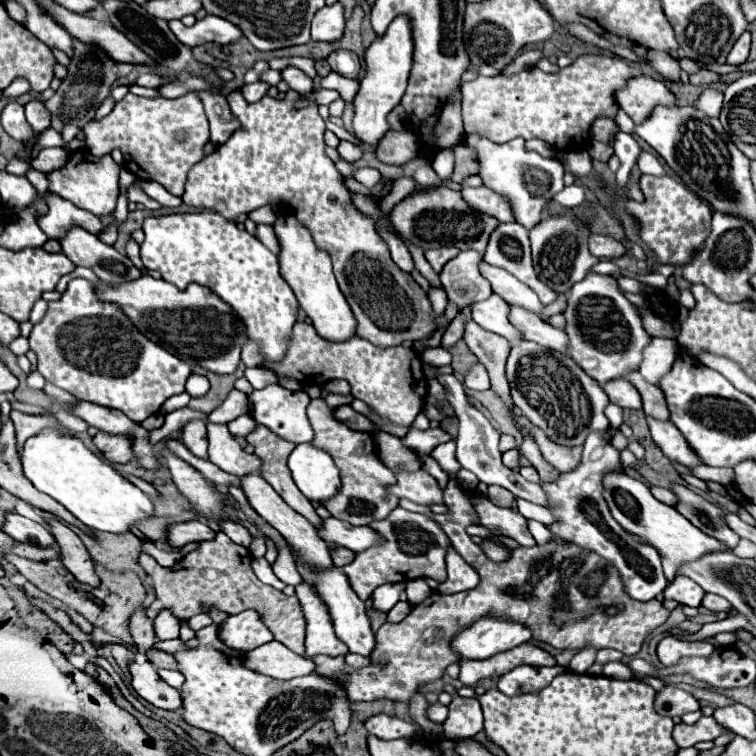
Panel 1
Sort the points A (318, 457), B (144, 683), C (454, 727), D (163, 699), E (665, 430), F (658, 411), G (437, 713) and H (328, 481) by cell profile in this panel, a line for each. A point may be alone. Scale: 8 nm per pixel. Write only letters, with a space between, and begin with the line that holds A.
A H
B D
C
E
F
G

